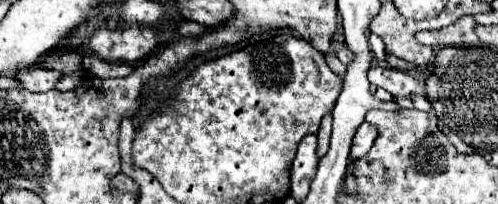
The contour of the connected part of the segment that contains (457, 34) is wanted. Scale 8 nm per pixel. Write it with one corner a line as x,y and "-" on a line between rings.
462,17
456,23
436,29
436,31
418,31
416,39
430,47
468,47
480,45
478,35
474,35
474,17

